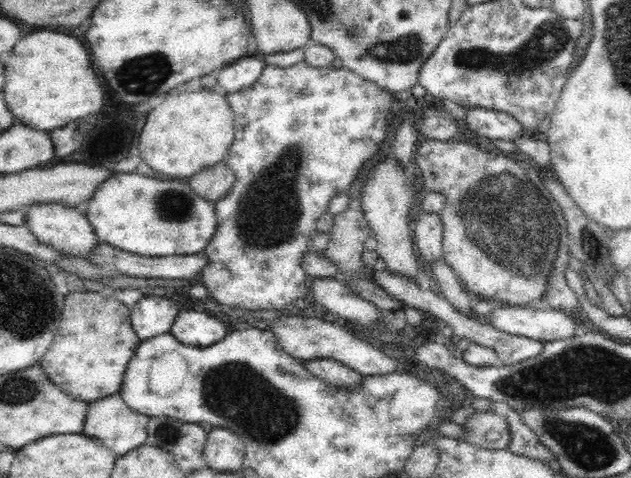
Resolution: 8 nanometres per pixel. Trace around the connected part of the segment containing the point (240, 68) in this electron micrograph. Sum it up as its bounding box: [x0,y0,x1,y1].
[215,52,265,93]

